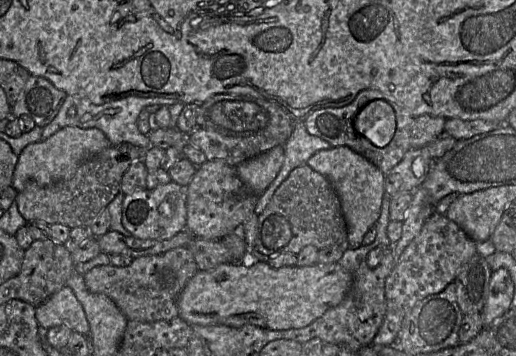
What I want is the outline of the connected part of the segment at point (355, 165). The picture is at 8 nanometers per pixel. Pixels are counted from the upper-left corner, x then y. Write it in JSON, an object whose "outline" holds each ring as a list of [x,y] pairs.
{"outline":[[[345,146],[317,151],[309,158],[306,166],[318,172],[330,182],[340,200],[347,225],[349,248],[360,247],[364,235],[374,227],[380,216],[382,199],[385,193],[385,175],[363,156]]]}

